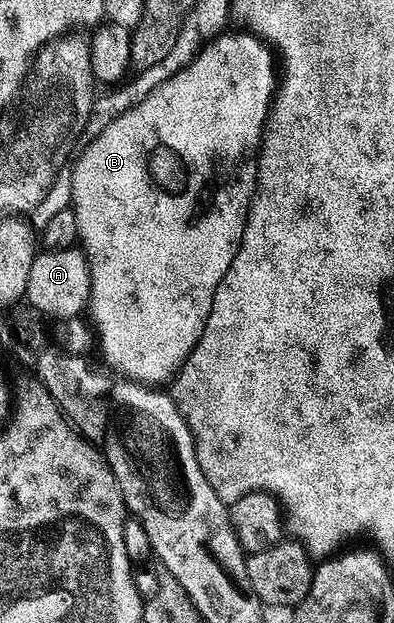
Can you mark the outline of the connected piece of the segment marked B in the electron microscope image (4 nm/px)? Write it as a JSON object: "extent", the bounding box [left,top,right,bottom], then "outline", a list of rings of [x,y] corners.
{"extent":[71,32,276,384],"outline":[[[223,32],[206,43],[183,70],[164,80],[164,84],[160,84],[152,96],[140,100],[136,108],[116,116],[116,120],[112,120],[112,124],[108,124],[108,128],[104,128],[104,132],[100,132],[100,136],[96,136],[96,140],[81,151],[72,166],[71,200],[78,242],[90,264],[88,318],[100,337],[100,354],[102,350],[107,364],[118,366],[117,373],[132,382],[162,384],[165,378],[166,381],[173,379],[184,359],[192,352],[196,340],[200,340],[212,308],[212,296],[224,272],[232,268],[232,260],[242,243],[250,202],[254,198],[254,189],[258,187],[258,152],[262,148],[262,132],[266,129],[276,95],[276,58],[271,47],[261,38],[255,38],[249,32],[230,33]]]}

